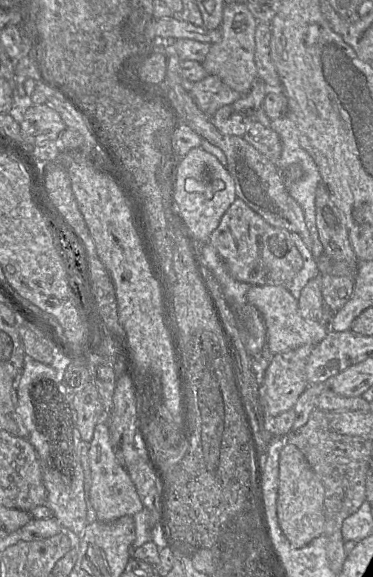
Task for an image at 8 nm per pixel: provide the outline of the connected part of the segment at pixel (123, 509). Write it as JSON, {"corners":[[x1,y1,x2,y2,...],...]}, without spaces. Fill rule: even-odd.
{"corners":[[104,409,104,419,101,420,94,429,93,438,89,445,88,451,89,466,91,471,91,487,89,491,90,503,95,510,96,518,103,523,112,522,117,520,122,516,133,516,134,514,140,512,144,506,136,491,136,488,126,471,126,469,119,463,116,458,115,452,111,445,110,431,108,428,108,417,105,414]]}

